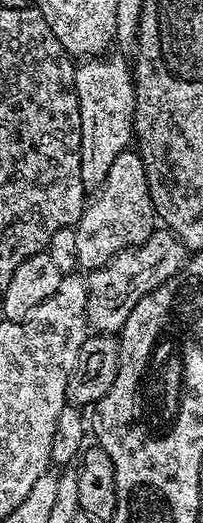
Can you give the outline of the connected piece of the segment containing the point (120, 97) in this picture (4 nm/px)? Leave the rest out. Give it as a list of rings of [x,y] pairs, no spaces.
[[[121,52],[106,53],[82,61],[73,71],[75,92],[79,99],[79,124],[81,125],[81,175],[86,191],[96,191],[115,164],[119,152],[130,149],[134,141],[133,117],[137,107],[137,88],[133,81],[130,63]]]

